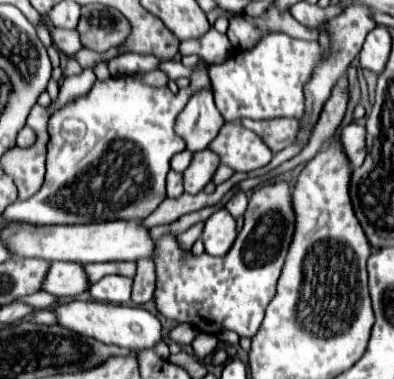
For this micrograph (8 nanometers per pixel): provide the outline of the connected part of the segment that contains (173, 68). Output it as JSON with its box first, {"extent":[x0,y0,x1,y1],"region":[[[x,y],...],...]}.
{"extent":[159,60,195,80],"region":[[[167,60],[167,62],[163,62],[161,66],[159,66],[163,72],[167,72],[169,74],[169,78],[171,80],[177,80],[177,78],[191,78],[191,74],[195,72],[195,66],[193,68],[187,68],[187,66],[183,66],[181,62],[175,62],[175,60]]]}

